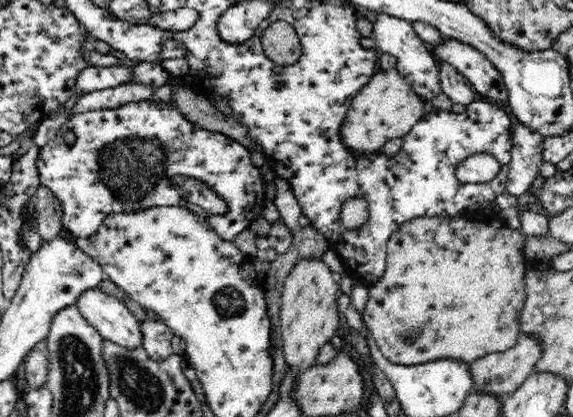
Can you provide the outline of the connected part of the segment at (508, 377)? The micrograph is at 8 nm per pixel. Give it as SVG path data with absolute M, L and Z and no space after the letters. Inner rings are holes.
M521 334L515 346L505 352L491 353L470 363L473 391L502 397L514 393L535 372L535 365L543 355L543 345L531 335Z

